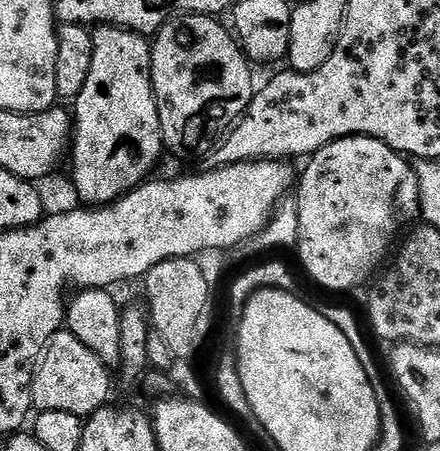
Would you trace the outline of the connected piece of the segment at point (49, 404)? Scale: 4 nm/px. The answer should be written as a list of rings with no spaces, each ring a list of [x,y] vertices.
[[[56,332],[36,365],[36,375],[32,378],[32,407],[37,413],[66,410],[66,414],[87,418],[109,403],[114,376],[108,372],[111,372],[109,365],[104,364],[90,346],[78,342],[73,332]]]

